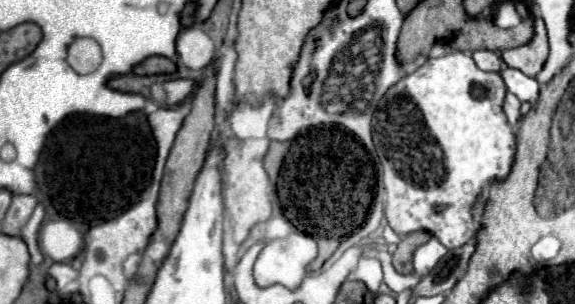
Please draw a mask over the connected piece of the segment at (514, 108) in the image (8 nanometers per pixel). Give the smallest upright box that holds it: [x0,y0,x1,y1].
[503,93,521,125]

